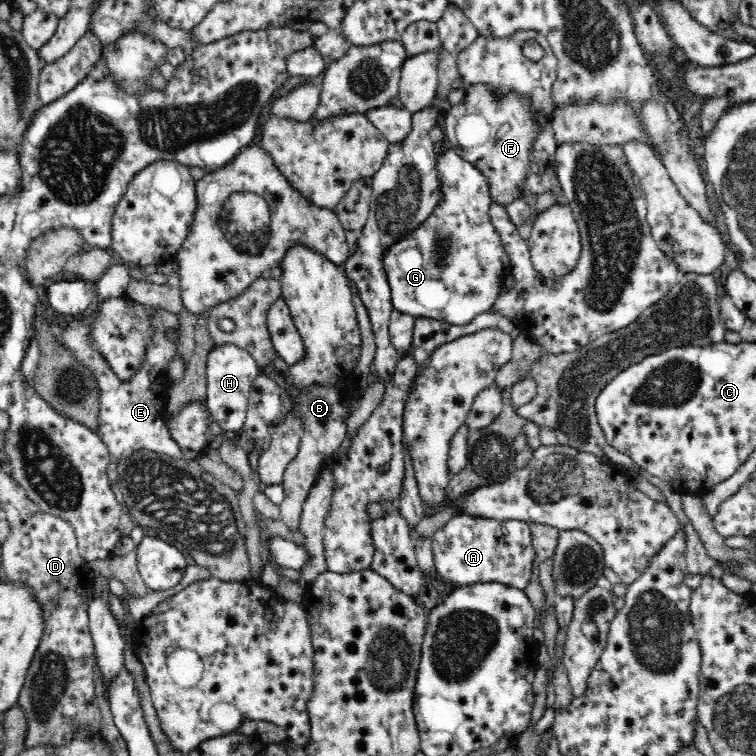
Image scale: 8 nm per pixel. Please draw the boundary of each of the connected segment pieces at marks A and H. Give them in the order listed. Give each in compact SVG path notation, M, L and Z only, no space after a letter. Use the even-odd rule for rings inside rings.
M460 512L433 537L435 568L444 581L456 587L476 582L498 582L524 590L530 584L536 551L526 521L496 520Z
M232 343L213 347L209 352L205 402L213 420L224 434L232 436L240 434L250 407L249 396L253 390L253 380L262 372L262 368L258 367L254 357L248 351Z

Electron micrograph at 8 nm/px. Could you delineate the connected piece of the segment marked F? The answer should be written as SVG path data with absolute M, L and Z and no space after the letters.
M480 82L470 84L464 92L464 100L454 104L446 112L444 132L452 149L464 160L484 173L492 203L502 206L521 198L524 181L529 173L531 152L543 122L539 122L537 108L531 106L527 96L515 90L499 92Z

